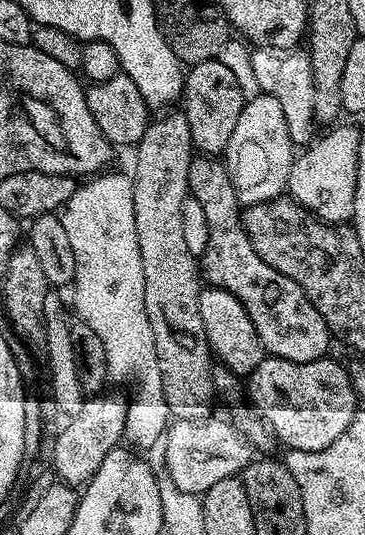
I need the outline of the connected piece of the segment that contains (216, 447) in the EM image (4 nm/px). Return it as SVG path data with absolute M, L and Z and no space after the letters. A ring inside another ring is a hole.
M174 420L163 438L167 443L165 466L171 475L171 483L175 483L179 491L204 495L212 485L219 483L219 479L238 476L251 460L250 454L245 454L250 452L251 446L236 425L228 420L213 420Z

